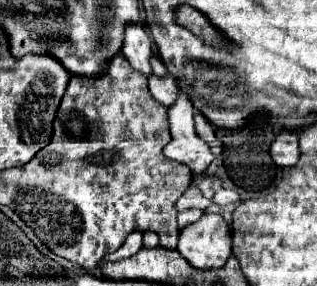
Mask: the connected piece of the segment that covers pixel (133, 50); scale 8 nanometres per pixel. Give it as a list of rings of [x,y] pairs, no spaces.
[[[126,23],[126,27],[124,27],[124,45],[122,45],[120,53],[142,75],[148,77],[152,73],[152,67],[150,67],[152,43],[150,43],[150,37],[146,35],[142,23]]]

